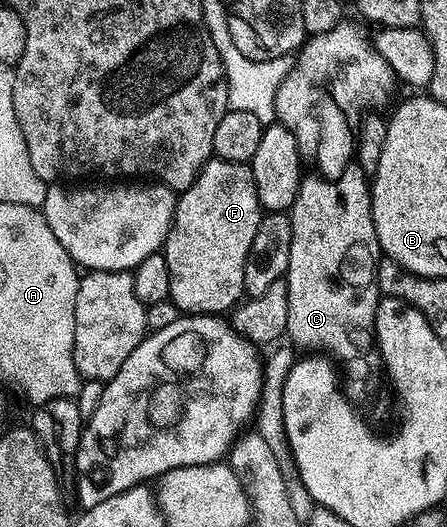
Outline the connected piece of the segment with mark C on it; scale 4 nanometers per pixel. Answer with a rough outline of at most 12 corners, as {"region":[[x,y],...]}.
{"region":[[364,169],[302,178],[287,335],[375,347],[383,258]]}

